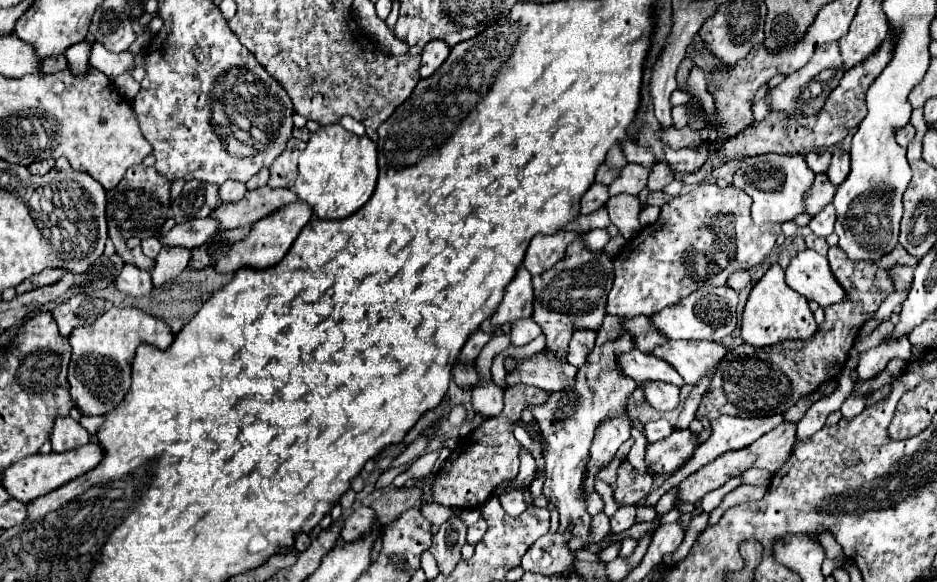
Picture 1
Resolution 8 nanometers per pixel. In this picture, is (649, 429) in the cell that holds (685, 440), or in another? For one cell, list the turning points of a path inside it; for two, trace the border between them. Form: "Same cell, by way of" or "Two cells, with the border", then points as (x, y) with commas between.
Two cells, with the border (648, 444), (663, 440), (664, 438), (668, 438), (668, 436), (670, 436), (670, 434), (673, 434), (675, 430)

